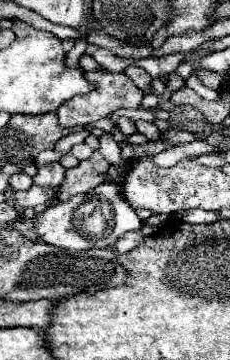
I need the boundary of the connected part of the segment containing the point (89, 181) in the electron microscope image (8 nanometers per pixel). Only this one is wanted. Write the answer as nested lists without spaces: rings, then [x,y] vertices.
[[[95,151],[87,161],[81,161],[75,169],[67,169],[65,181],[63,181],[63,185],[59,187],[59,191],[55,193],[53,201],[47,201],[45,205],[35,207],[35,213],[45,211],[49,205],[69,201],[73,195],[89,193],[89,189],[95,189],[95,185],[99,185],[99,183],[103,181],[99,175],[105,173],[107,169],[109,169],[109,163]]]

